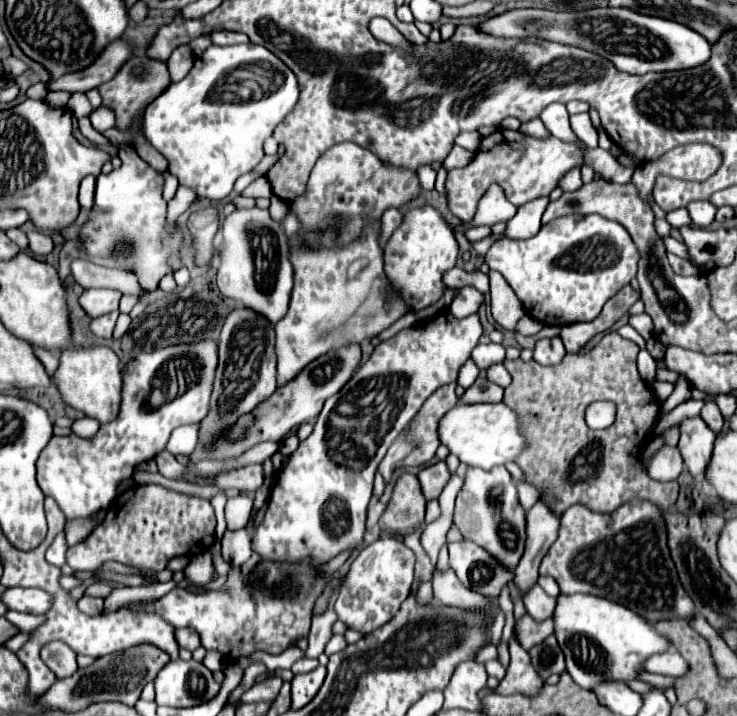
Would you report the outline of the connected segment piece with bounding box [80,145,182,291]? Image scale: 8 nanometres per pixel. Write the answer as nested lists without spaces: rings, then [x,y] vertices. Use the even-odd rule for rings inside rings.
[[[122,145],[118,149],[118,157],[122,159],[122,167],[114,169],[108,175],[98,175],[96,179],[94,209],[90,213],[90,221],[82,229],[80,241],[90,255],[100,257],[114,255],[118,245],[130,243],[134,247],[134,255],[130,257],[130,269],[138,275],[144,289],[156,291],[158,281],[166,273],[170,273],[170,267],[166,263],[168,255],[180,249],[182,237],[178,231],[168,237],[164,229],[166,201],[162,199],[162,173],[156,173],[146,161],[142,161],[130,145]]]

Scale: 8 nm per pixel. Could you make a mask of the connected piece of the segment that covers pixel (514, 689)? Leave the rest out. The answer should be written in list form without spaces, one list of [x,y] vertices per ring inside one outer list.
[[[512,637],[510,639],[510,665],[504,675],[504,679],[498,683],[496,689],[488,689],[480,693],[480,699],[488,693],[498,693],[498,695],[510,695],[510,693],[526,693],[526,695],[536,695],[538,689],[542,687],[542,679],[534,671],[530,663],[530,655],[518,645],[518,641]]]

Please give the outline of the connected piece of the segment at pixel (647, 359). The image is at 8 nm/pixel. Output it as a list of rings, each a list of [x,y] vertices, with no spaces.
[[[646,349],[638,353],[638,373],[640,377],[656,377],[656,361],[650,357]]]

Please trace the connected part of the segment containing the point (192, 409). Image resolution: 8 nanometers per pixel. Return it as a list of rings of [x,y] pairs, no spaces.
[[[202,341],[198,345],[186,347],[186,345],[174,345],[166,349],[156,349],[150,353],[140,353],[136,359],[128,361],[122,371],[122,401],[120,411],[114,421],[108,425],[102,425],[98,433],[90,439],[82,439],[78,435],[64,435],[64,437],[52,437],[50,443],[44,447],[38,459],[38,485],[44,491],[44,495],[50,495],[56,499],[60,509],[64,511],[66,519],[76,517],[88,517],[112,503],[116,497],[116,487],[120,481],[130,479],[132,471],[138,463],[154,459],[160,451],[166,449],[166,443],[170,439],[170,433],[180,425],[200,423],[208,415],[210,407],[210,393],[212,393],[212,381],[216,371],[218,355],[216,355],[216,343],[214,341]]]

